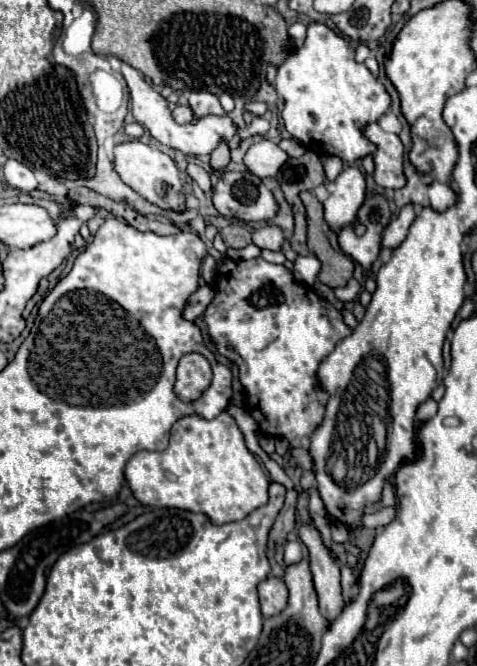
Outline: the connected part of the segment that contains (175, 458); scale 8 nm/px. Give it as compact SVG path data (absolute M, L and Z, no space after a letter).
M223 411L211 421L199 417L183 417L171 429L171 441L165 451L141 451L129 459L125 467L125 479L133 489L133 495L151 507L167 507L167 509L185 509L191 513L203 513L209 517L213 525L223 525L227 519L243 519L253 513L257 507L269 501L269 477L263 473L257 459L245 447L245 439L235 419Z

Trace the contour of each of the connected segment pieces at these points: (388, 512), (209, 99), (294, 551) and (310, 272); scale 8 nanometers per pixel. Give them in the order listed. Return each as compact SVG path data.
M383 507L383 509L375 511L375 513L365 513L363 515L363 527L377 529L377 527L387 525L393 517L395 517L395 509L393 507Z
M197 91L197 93L191 93L189 95L189 105L194 113L192 123L195 124L201 117L207 117L207 115L227 115L225 109L221 107L219 99L211 93L205 93L205 91Z
M287 541L287 543L285 543L285 565L297 563L301 557L303 557L301 543L299 543L299 541Z
M297 255L295 259L295 269L293 269L293 277L299 285L305 285L305 287L311 287L317 273L319 273L319 261L317 257L313 255Z

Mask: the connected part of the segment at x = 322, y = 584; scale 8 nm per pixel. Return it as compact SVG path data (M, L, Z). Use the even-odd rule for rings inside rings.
M301 539L301 541L309 547L313 583L319 595L319 611L329 623L333 623L345 607L339 585L339 565L329 557L321 539Z

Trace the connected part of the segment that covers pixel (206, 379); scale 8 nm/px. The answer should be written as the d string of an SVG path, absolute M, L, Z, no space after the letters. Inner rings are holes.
M187 353L181 357L177 365L177 379L175 379L175 395L191 403L199 399L211 385L213 373L209 361L201 353Z

